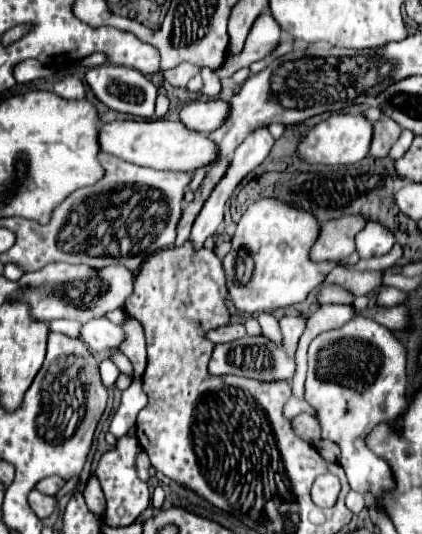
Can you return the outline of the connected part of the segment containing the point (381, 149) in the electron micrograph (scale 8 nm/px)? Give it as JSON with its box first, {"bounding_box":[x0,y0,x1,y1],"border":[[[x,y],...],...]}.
{"bounding_box":[369,117,401,157],"border":[[[383,117],[381,121],[375,123],[375,133],[373,133],[373,143],[369,155],[373,157],[387,157],[395,141],[401,137],[401,125],[397,125],[393,119]]]}

